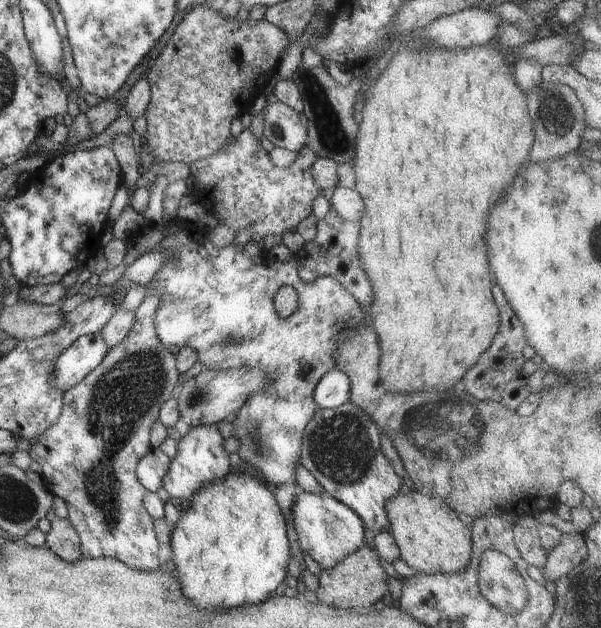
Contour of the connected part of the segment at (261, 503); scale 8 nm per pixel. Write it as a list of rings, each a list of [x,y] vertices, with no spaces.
[[[232,470],[225,480],[217,481],[215,484],[203,487],[194,497],[191,502],[190,508],[186,512],[181,513],[179,521],[172,526],[171,532],[171,546],[172,553],[174,553],[173,561],[176,565],[174,570],[175,578],[178,578],[180,586],[182,586],[182,594],[196,604],[202,610],[230,610],[230,608],[248,607],[249,605],[261,604],[274,596],[275,590],[286,579],[287,567],[290,563],[291,552],[290,542],[288,540],[285,518],[281,512],[279,504],[275,500],[274,491],[272,487],[264,486],[261,482],[250,476],[245,476],[242,472],[235,472]]]

